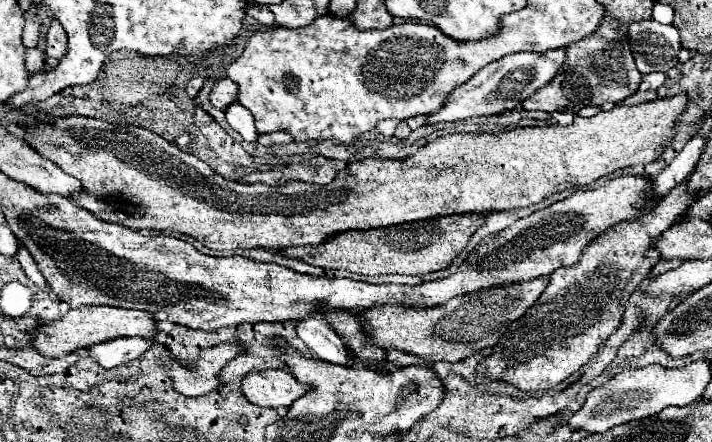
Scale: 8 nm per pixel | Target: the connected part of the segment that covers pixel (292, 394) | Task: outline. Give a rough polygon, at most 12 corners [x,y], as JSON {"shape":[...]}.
{"shape":[[287,370],[249,372],[241,392],[257,406],[291,406],[309,388]]}

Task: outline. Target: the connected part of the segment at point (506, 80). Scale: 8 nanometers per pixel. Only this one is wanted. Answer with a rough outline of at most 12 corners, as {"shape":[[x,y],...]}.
{"shape":[[565,50],[483,66],[429,114],[427,126],[521,108],[547,86]]}

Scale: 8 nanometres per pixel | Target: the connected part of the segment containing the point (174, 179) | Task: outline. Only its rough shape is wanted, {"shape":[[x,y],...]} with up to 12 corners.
{"shape":[[687,96],[447,134],[327,184],[225,180],[147,128],[27,144],[133,230],[211,250],[503,212],[659,158]]}

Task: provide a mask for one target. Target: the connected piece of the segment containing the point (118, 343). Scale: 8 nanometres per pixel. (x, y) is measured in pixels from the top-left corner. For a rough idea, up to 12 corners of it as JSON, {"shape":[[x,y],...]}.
{"shape":[[115,338],[91,346],[91,358],[113,368],[139,358],[155,340]]}

